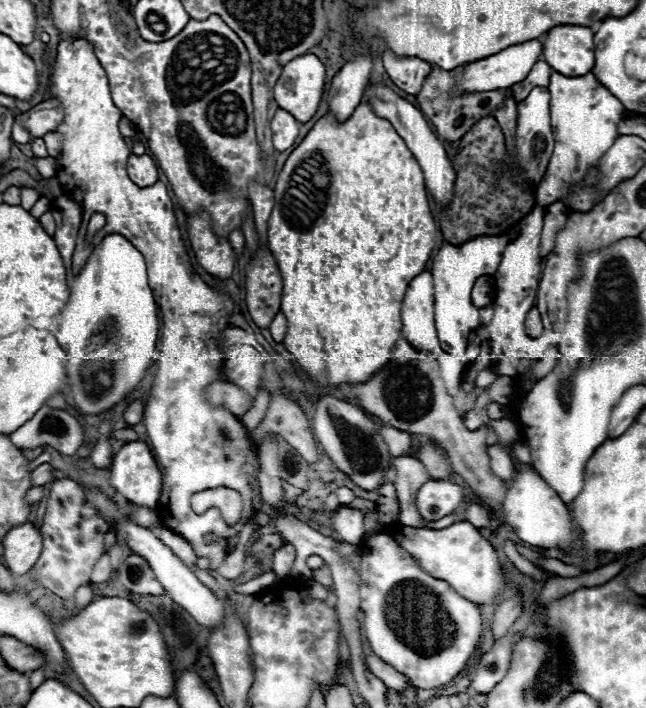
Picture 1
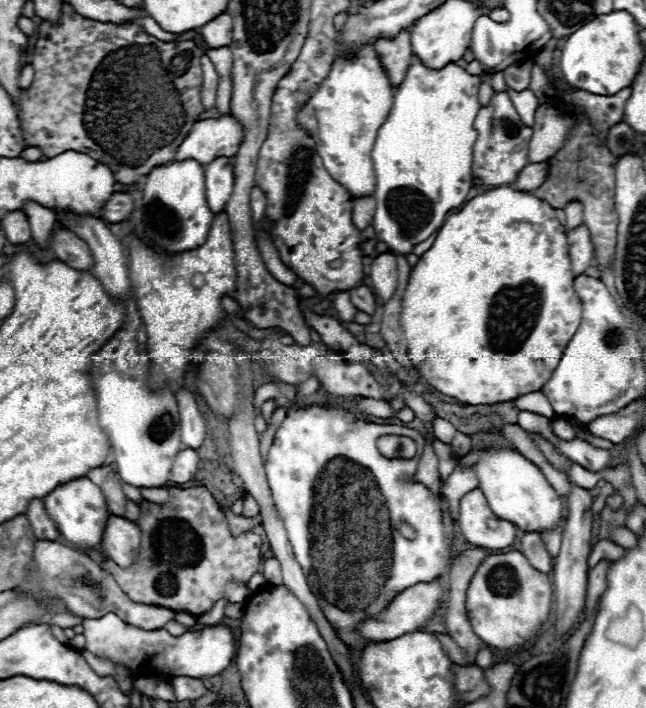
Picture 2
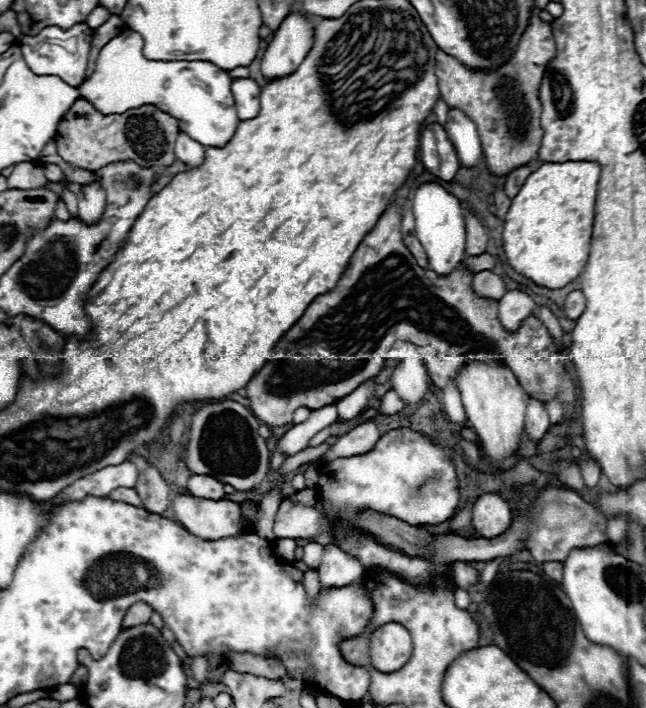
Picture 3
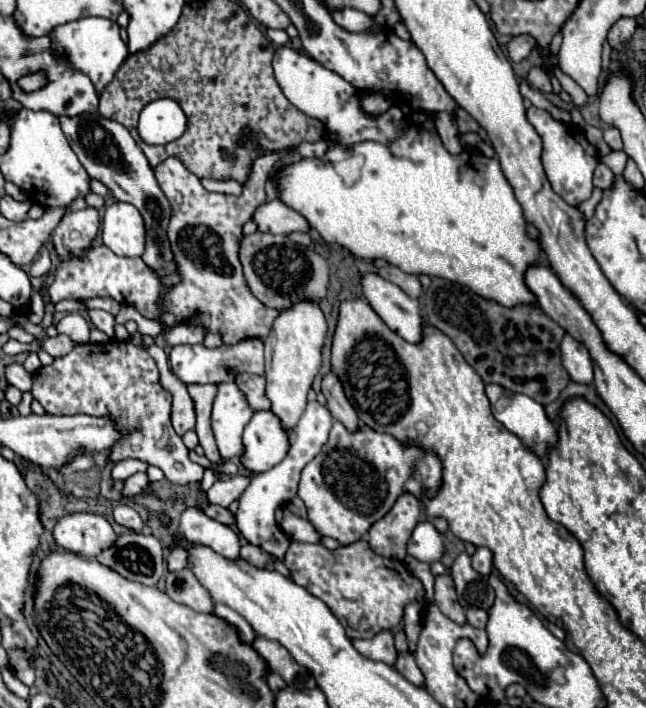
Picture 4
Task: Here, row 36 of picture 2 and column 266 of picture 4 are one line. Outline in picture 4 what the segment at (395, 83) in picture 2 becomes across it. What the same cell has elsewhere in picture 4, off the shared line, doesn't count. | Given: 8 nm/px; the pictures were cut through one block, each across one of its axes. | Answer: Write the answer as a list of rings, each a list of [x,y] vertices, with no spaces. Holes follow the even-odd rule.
[[[238,374],[236,378],[236,386],[246,394],[250,406],[254,410],[270,410],[270,402],[264,394],[264,376],[256,376],[256,374]]]

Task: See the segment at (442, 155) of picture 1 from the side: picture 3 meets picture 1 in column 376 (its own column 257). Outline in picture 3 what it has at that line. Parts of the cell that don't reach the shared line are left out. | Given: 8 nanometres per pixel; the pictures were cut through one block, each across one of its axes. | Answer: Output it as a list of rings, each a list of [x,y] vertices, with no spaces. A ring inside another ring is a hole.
[[[234,78],[232,94],[240,120],[250,120],[260,112],[260,86],[252,78]]]

